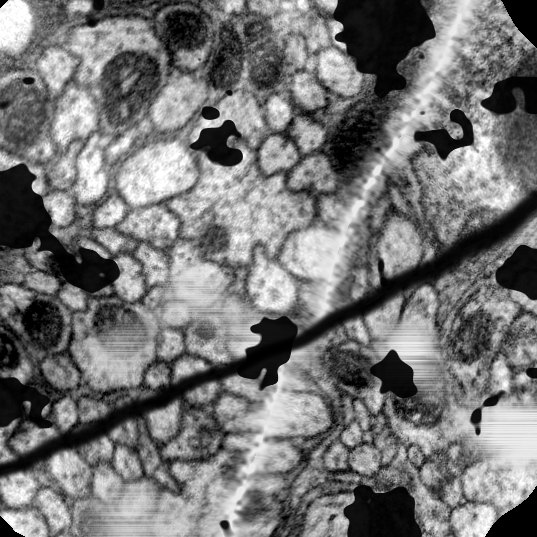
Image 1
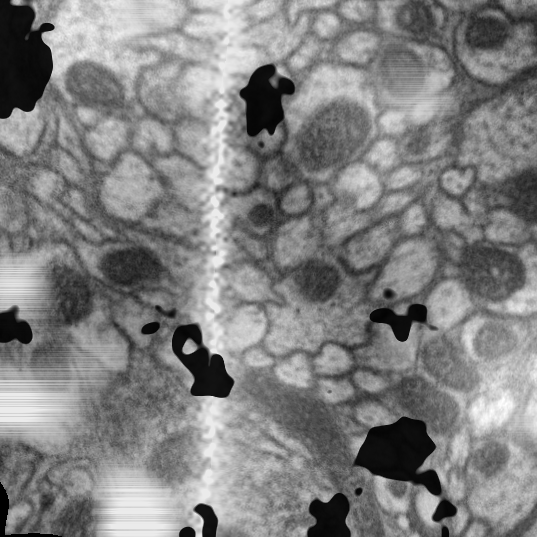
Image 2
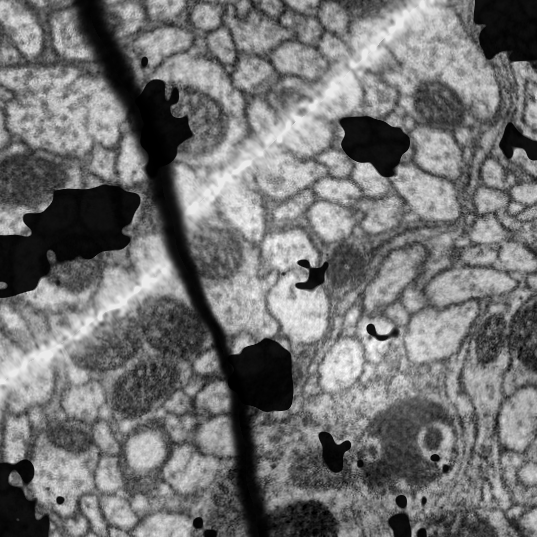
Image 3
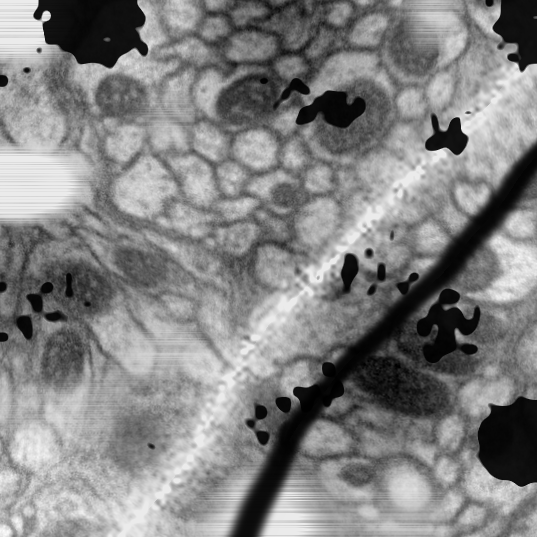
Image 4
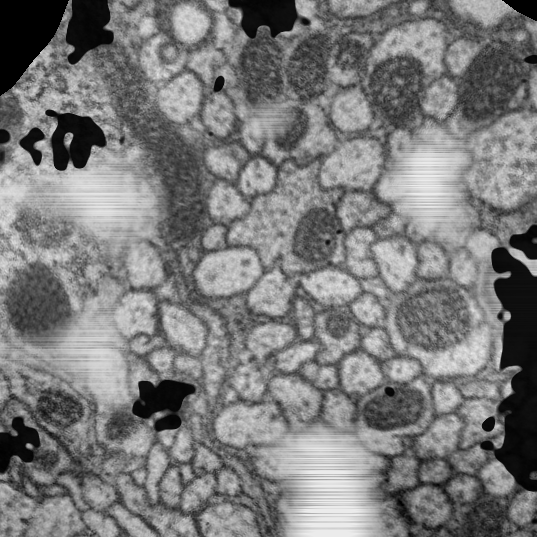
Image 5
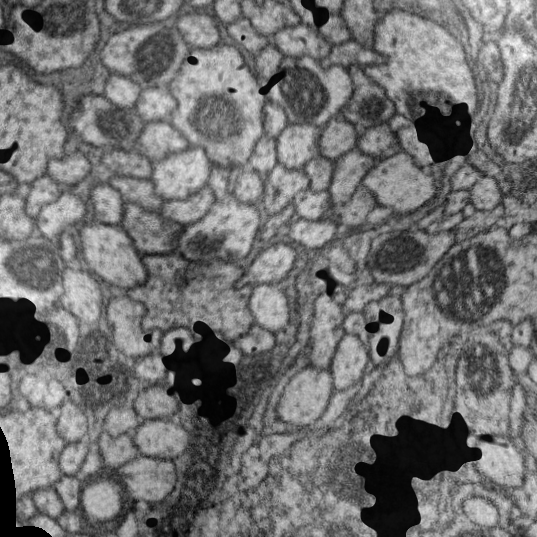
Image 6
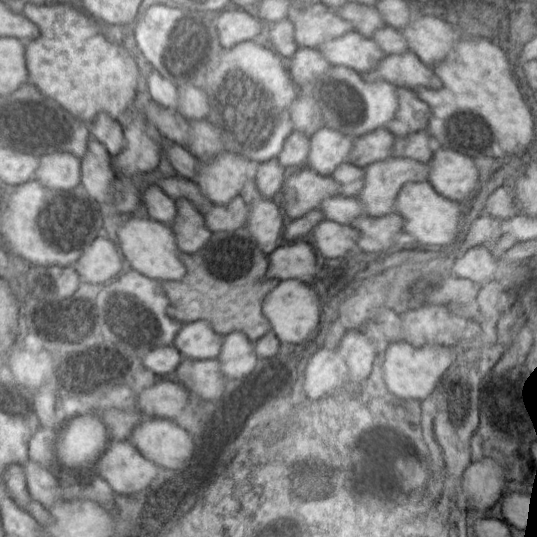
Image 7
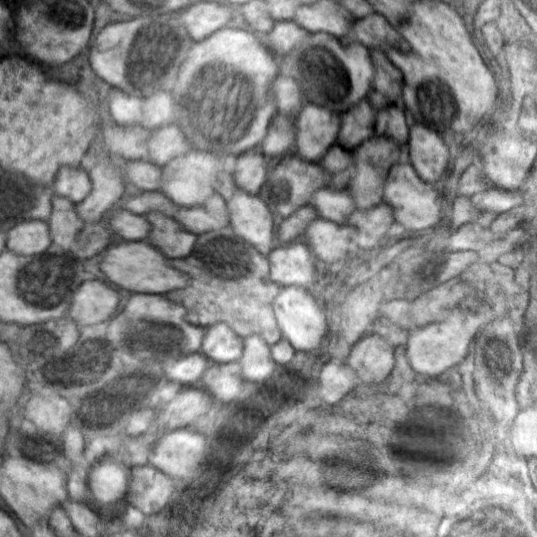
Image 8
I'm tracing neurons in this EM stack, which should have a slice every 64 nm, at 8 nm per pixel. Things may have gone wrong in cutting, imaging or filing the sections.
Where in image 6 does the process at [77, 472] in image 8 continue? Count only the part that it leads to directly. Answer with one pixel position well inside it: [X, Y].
[74, 455]

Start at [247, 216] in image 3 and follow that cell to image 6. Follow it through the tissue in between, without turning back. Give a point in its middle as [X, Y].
[229, 231]

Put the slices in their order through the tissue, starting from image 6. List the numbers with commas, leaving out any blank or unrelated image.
6, 1, 2, 4, 5, 8, 7, 3

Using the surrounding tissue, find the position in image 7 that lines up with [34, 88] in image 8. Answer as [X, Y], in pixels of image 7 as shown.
[80, 37]

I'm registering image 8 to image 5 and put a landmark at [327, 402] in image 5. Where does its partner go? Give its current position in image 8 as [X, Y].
[353, 142]

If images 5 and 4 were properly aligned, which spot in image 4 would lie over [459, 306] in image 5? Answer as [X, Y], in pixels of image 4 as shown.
[375, 95]

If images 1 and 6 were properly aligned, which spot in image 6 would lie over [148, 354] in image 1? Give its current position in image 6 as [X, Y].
[258, 127]

